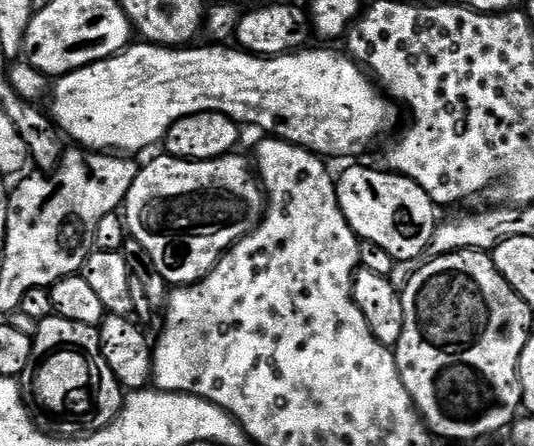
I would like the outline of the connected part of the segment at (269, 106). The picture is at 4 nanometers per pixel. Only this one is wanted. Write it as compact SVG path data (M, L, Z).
M135 42L124 48L123 51L119 52L116 56L98 60L89 66L78 68L69 74L60 76L54 81L55 93L51 96L49 115L52 121L57 125L60 133L62 133L68 141L76 140L76 142L79 143L76 145L104 154L135 154L131 152L143 152L146 148L153 147L158 140L160 143L160 141L166 137L168 130L173 126L173 122L177 122L186 116L201 114L202 112L220 112L240 126L256 124L256 126L263 131L263 134L270 134L272 137L280 140L287 140L291 144L299 144L301 147L314 152L315 155L324 158L330 158L330 156L355 156L351 158L359 158L359 155L361 155L370 144L377 143L386 132L393 131L395 123L399 120L400 109L396 106L396 103L385 95L383 89L375 83L374 79L372 79L360 65L351 59L350 55L344 54L342 51L340 51L341 53L334 52L334 50L331 49L334 47L323 46L327 48L311 48L312 46L307 46L302 50L288 52L286 56L252 56L251 53L242 51L235 46L195 47L196 46L160 46L150 42Z

